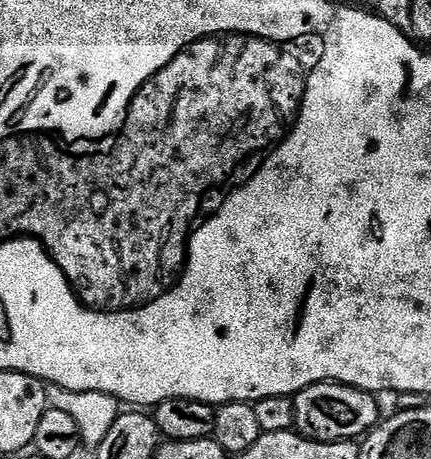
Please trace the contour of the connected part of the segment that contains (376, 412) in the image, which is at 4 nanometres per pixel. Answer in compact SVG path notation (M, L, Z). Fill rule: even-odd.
M311 384L294 397L295 431L307 440L318 442L359 441L381 423L380 404L376 400L379 399L373 393L351 388L348 384Z

